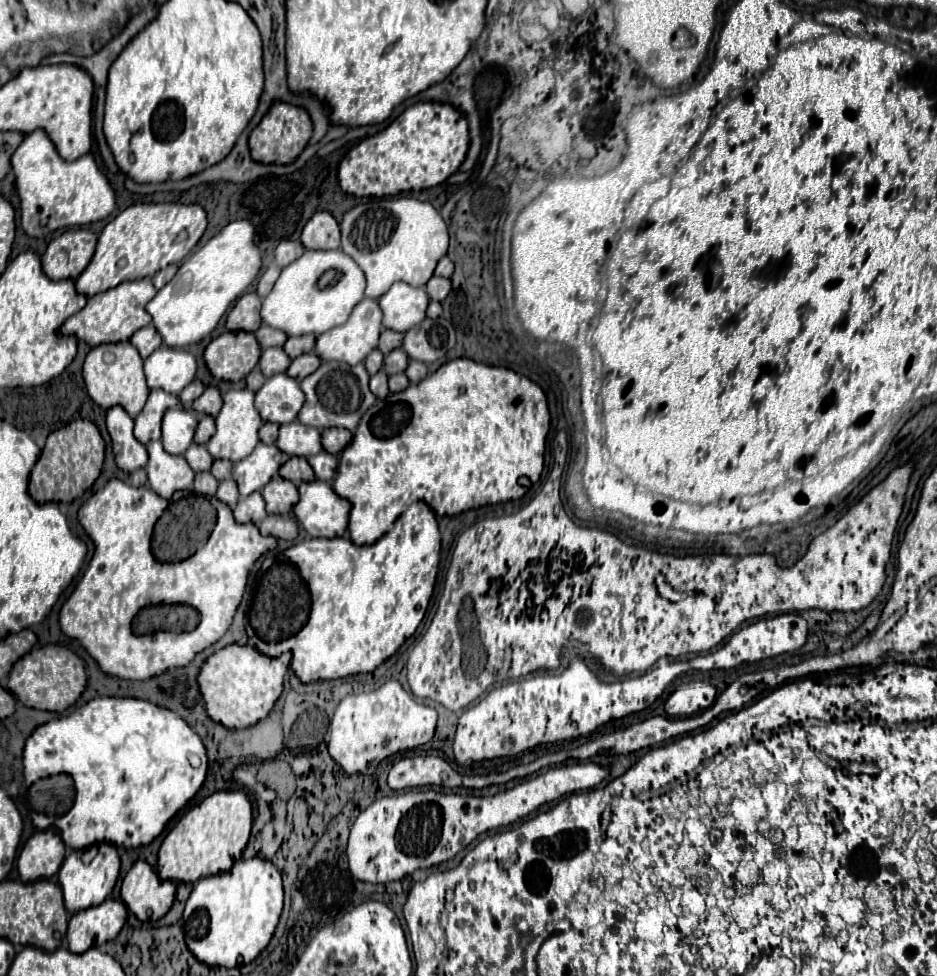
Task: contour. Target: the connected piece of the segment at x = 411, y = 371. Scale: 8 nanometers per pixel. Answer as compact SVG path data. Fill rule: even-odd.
M410 360L408 368L406 368L406 376L410 378L412 384L418 384L426 376L426 372L428 372L426 364L424 362L418 362L418 360Z

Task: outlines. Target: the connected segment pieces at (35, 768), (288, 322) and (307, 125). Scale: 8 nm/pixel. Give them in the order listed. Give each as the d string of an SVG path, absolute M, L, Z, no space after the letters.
M94 698L70 716L50 720L34 730L23 750L23 774L28 787L32 780L52 774L70 774L76 784L76 804L66 820L56 822L66 846L84 850L96 842L110 842L122 848L150 844L170 818L200 790L208 758L198 734L174 712L138 698Z
M306 250L298 260L282 268L272 292L262 300L262 322L290 336L324 334L344 324L352 308L364 298L366 278L362 268L342 250Z
M274 102L266 112L262 122L250 134L250 152L256 162L262 164L288 164L298 158L312 136L312 120L308 112L300 106L292 106L286 102Z

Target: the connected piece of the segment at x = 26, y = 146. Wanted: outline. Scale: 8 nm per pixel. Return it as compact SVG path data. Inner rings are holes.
M44 130L26 134L24 142L12 156L12 172L22 208L22 228L28 236L42 238L58 228L84 226L106 218L116 208L116 194L108 178L100 172L92 154L84 154L74 162L66 162Z

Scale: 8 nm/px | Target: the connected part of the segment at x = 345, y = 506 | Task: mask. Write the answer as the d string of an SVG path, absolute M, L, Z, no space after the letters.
M322 480L304 482L298 486L300 500L294 506L298 522L310 536L332 538L344 536L348 530L348 514L352 504L340 498L332 486Z

